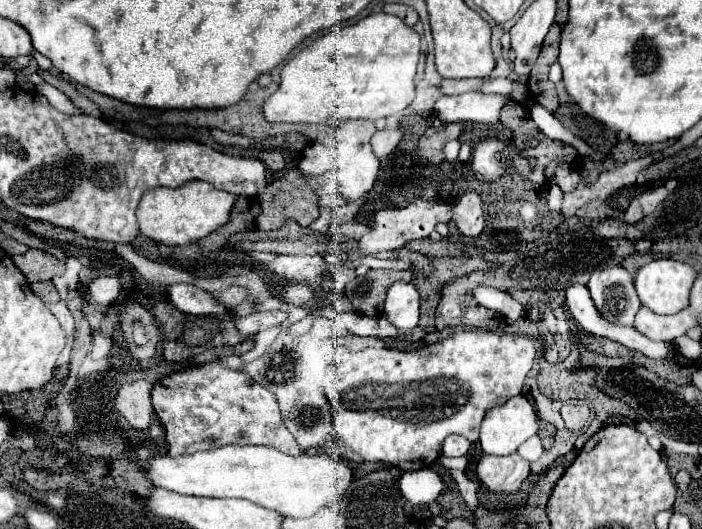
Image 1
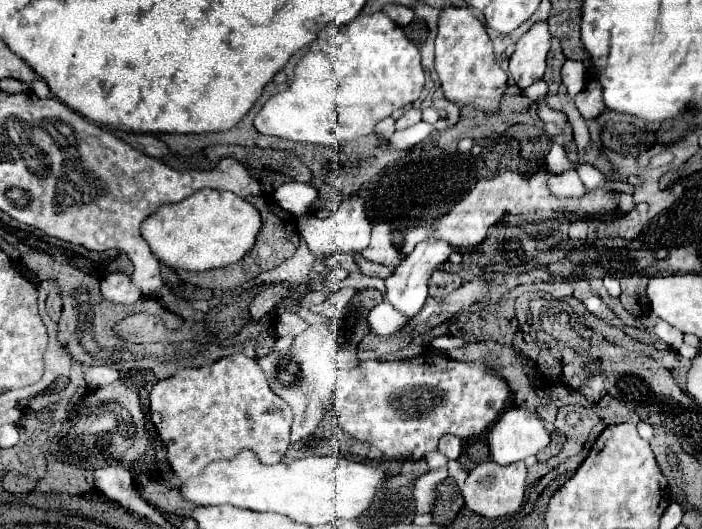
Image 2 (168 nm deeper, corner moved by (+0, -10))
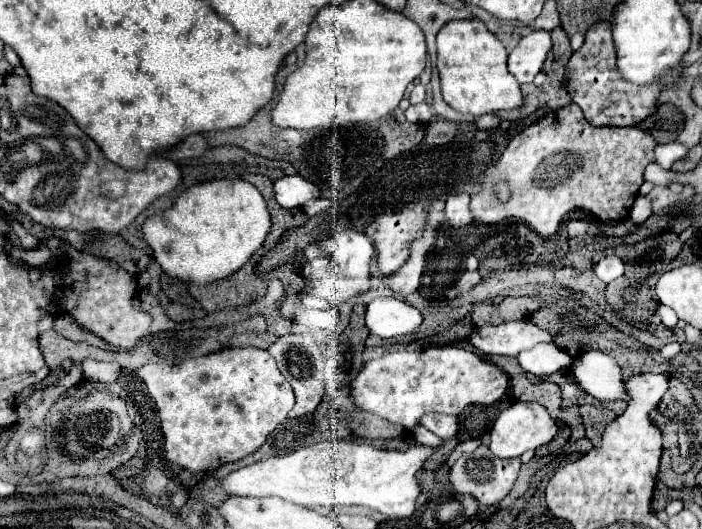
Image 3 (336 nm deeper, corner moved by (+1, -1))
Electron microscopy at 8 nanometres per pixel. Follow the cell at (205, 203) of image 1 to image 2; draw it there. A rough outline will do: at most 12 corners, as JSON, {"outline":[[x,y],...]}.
{"outline":[[203,188],[141,224],[171,268],[225,268],[253,246],[259,212]]}

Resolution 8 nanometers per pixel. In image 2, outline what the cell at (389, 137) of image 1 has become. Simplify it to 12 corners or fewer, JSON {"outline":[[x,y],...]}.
{"outline":[[409,110],[395,122],[397,130],[415,126],[421,122],[419,110]]}

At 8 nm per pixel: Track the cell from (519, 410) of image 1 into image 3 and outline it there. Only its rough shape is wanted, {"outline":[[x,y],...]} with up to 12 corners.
{"outline":[[512,403],[492,425],[490,451],[520,457],[548,445],[556,421],[540,403]]}

